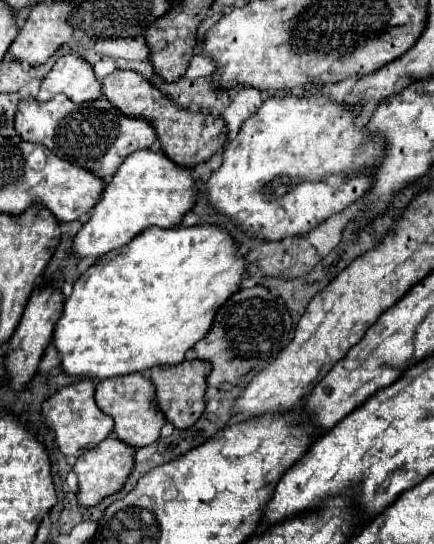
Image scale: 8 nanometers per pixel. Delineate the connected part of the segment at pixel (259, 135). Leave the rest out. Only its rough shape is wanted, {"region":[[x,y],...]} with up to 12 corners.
{"region":[[326,91],[268,97],[208,181],[266,241],[362,199],[384,137]]}

